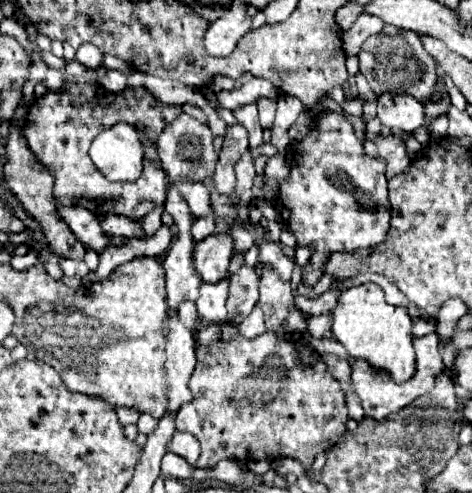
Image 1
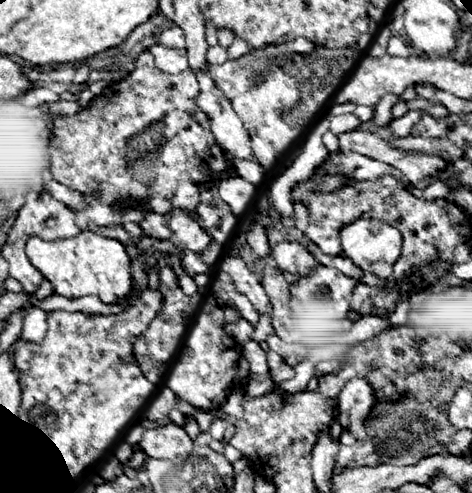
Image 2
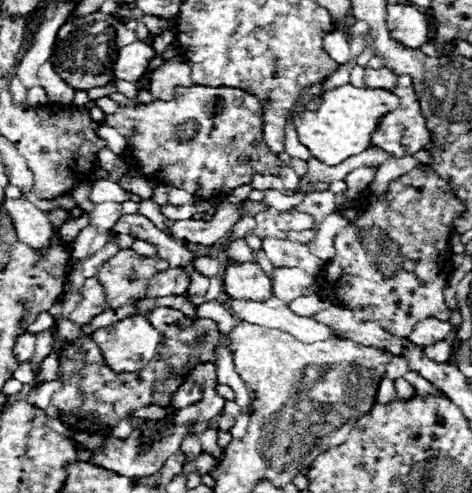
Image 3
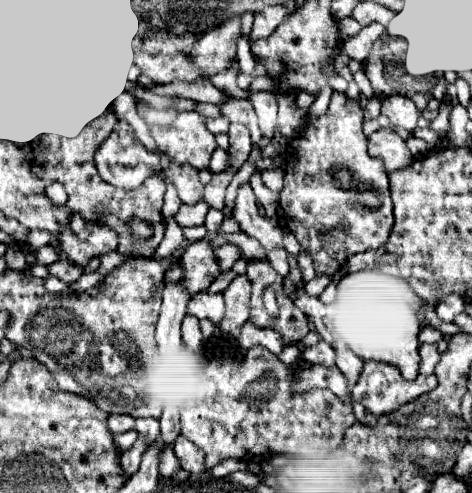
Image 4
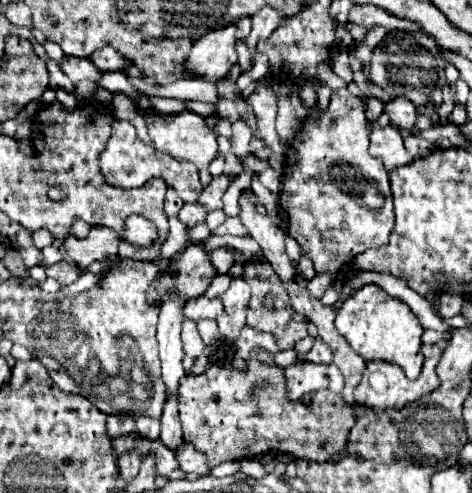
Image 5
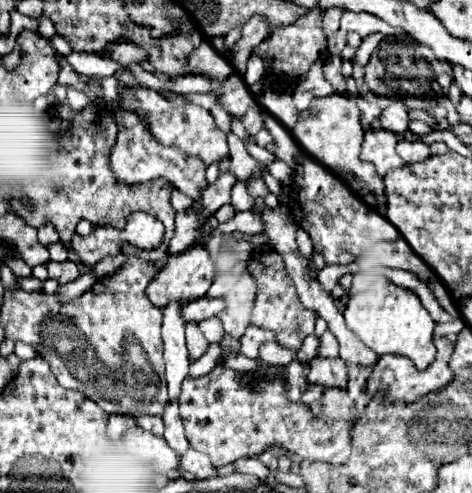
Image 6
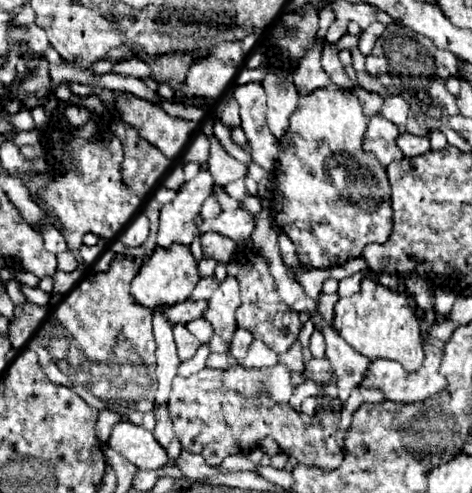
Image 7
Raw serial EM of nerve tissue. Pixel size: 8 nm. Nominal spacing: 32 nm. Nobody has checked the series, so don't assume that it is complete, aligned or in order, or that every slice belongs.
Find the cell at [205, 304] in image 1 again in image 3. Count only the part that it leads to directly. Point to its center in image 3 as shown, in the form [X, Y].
[289, 283]

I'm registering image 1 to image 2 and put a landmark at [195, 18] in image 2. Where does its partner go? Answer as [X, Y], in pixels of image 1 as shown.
[142, 467]

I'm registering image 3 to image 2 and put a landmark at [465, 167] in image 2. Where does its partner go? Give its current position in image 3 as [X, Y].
[118, 466]

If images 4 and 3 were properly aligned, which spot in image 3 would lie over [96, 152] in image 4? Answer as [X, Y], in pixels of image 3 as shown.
[118, 367]

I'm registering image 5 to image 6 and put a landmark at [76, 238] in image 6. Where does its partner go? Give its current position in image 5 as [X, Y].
[73, 241]

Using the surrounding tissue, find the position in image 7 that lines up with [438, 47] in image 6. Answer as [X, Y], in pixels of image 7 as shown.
[439, 38]

